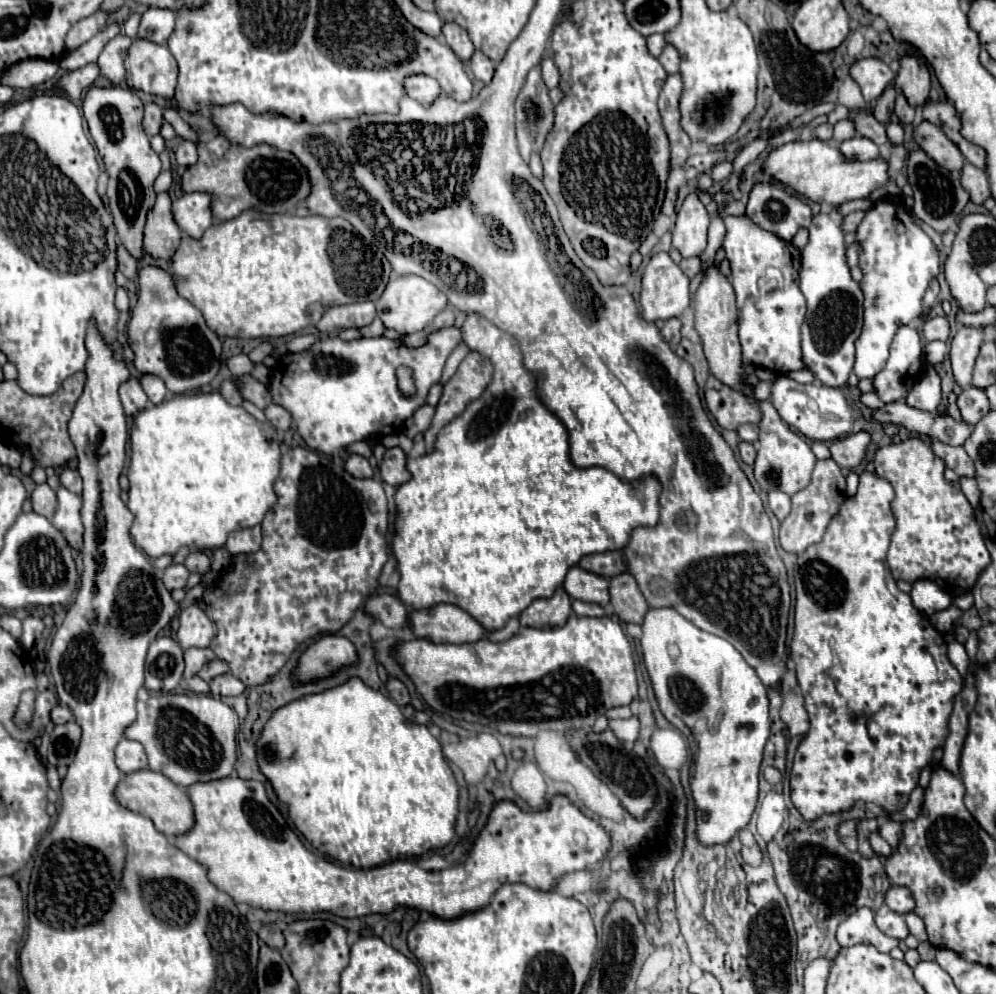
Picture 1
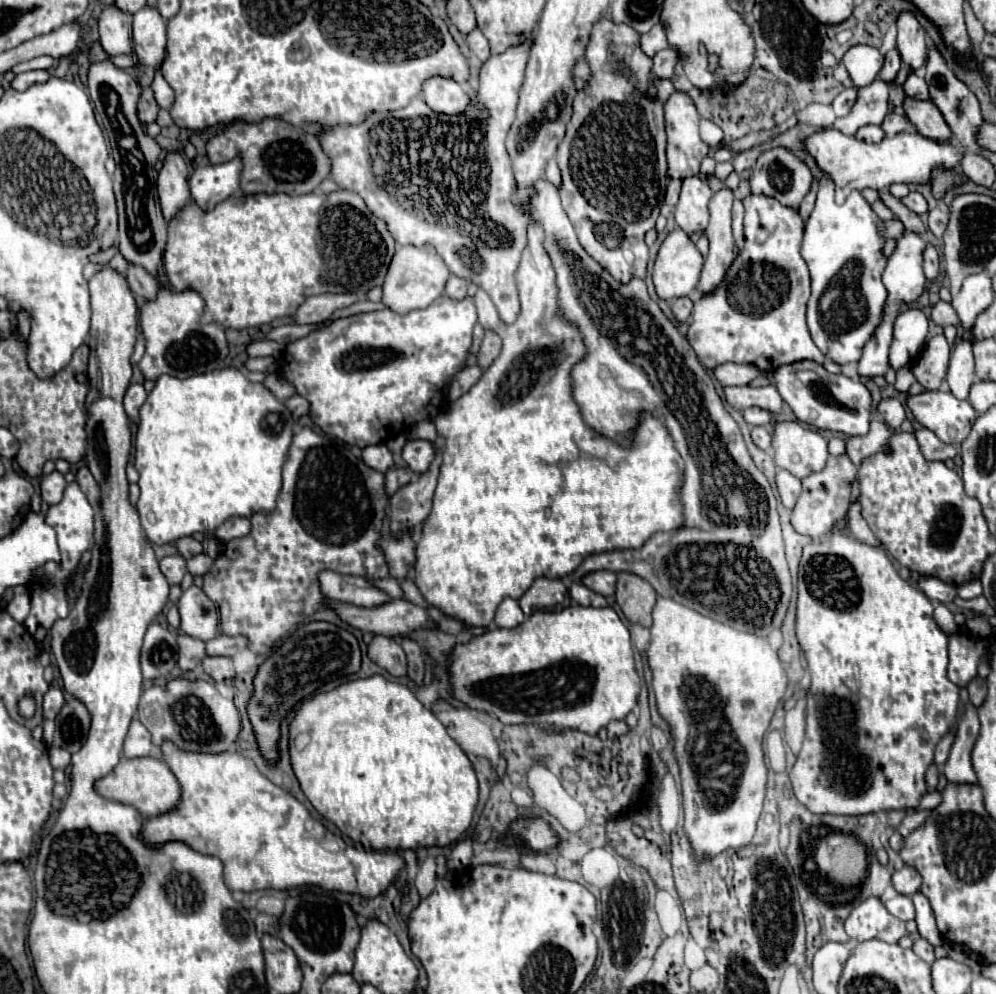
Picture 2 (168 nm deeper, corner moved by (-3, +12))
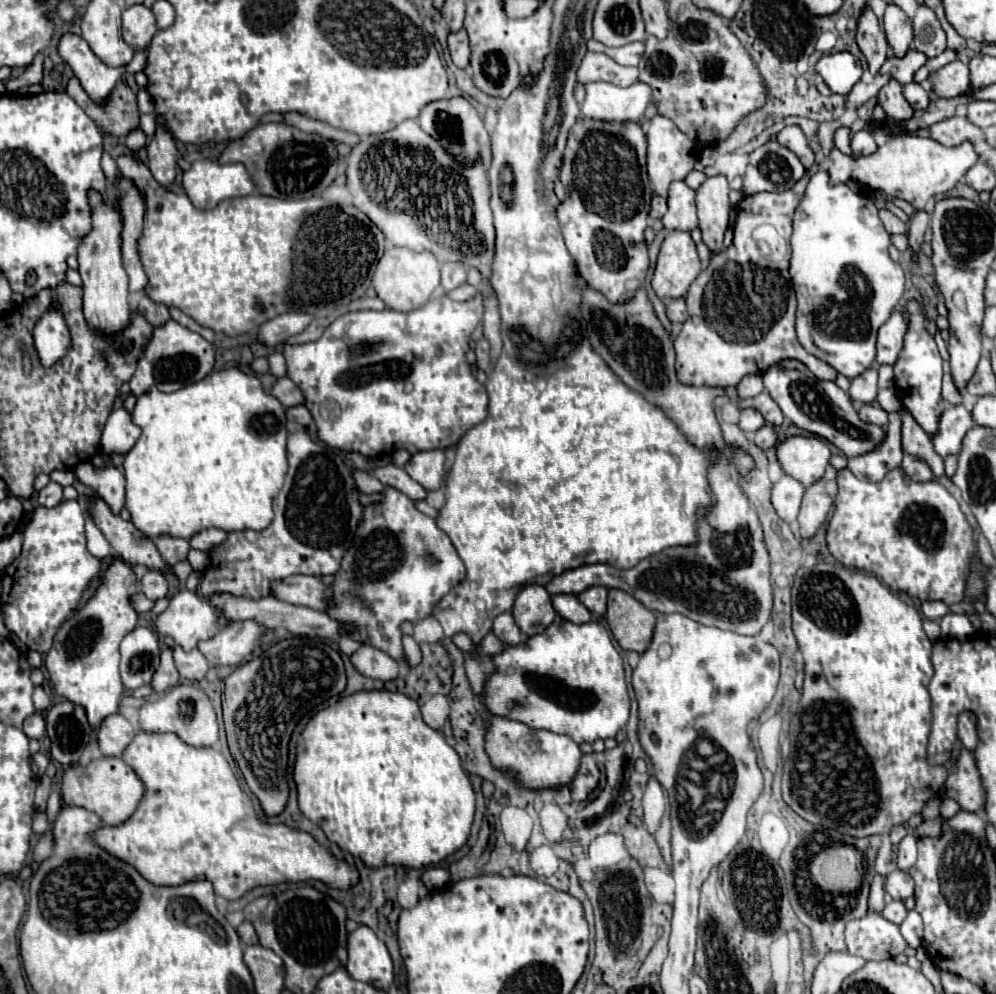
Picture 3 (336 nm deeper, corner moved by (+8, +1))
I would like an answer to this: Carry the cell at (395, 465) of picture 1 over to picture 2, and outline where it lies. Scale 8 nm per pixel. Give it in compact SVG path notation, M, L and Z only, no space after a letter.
M407 440L407 444L401 450L401 458L405 460L407 468L417 474L427 472L429 464L433 460L433 454L435 454L433 444L425 442L425 440Z

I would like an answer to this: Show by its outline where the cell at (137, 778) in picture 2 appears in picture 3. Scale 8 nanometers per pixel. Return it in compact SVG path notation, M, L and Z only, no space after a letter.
M100 757L92 759L86 767L68 767L62 777L64 803L84 807L96 813L104 825L124 823L138 807L142 793L144 793L142 781L136 777L134 769L130 769L130 765L126 765L120 757Z

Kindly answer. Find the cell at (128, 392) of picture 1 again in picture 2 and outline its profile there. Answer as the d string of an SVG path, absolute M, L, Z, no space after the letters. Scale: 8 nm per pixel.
M131 384L127 388L127 392L125 392L125 412L131 420L139 418L139 408L145 402L145 398L147 398L147 392L141 384Z

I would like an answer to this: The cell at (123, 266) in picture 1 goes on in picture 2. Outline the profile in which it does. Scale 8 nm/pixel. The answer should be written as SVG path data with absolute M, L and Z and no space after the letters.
M129 264L127 282L133 292L143 296L145 300L153 300L157 294L157 280L139 264Z

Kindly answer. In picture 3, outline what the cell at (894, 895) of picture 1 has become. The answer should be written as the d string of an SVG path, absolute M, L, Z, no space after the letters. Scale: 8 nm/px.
M894 869L894 871L886 877L884 889L886 889L886 893L888 893L892 899L908 899L908 897L914 895L914 879L910 877L908 871Z

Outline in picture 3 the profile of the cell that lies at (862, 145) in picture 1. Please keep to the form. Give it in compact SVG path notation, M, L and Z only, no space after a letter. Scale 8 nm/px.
M858 131L852 137L852 151L854 155L872 155L878 149L870 131Z

